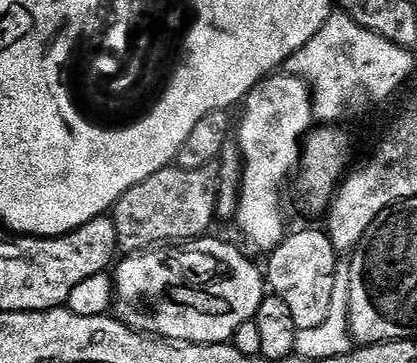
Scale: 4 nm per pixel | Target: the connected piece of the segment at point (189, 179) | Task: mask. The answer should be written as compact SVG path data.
M218 166L200 167L196 171L167 167L148 175L136 187L124 191L124 195L114 204L112 216L116 223L116 239L123 254L140 253L167 243L189 243L199 240L211 232L210 224L215 224L217 211Z

